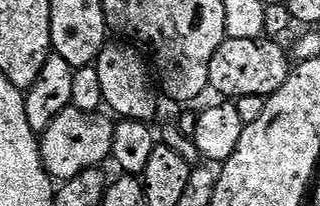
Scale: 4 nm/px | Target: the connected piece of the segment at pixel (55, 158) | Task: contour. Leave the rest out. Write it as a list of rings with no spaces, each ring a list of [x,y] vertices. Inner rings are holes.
[[[72,105],[59,112],[49,120],[40,136],[41,160],[45,170],[57,181],[73,179],[81,171],[96,168],[104,159],[108,160],[112,153],[114,124],[109,124],[101,113],[80,111]]]

